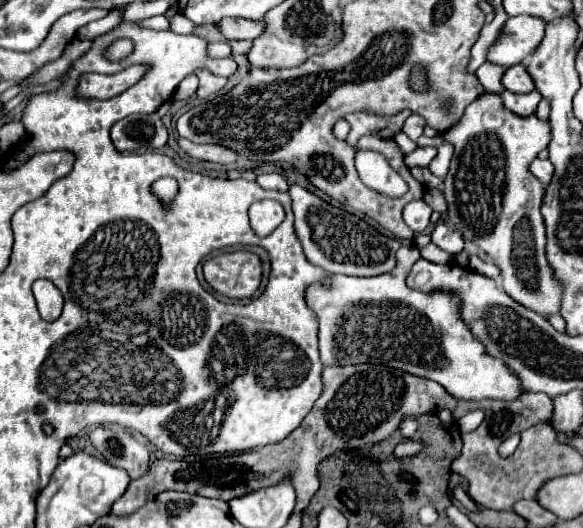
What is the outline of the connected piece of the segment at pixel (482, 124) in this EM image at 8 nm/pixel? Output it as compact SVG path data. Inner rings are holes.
M494 93L480 95L466 111L464 117L444 133L446 141L454 145L454 157L450 161L450 171L444 179L444 197L448 203L448 223L464 237L464 241L482 249L494 265L502 271L502 289L514 299L520 301L526 309L540 313L544 319L550 315L560 315L560 297L564 293L564 285L556 281L556 273L548 265L544 257L546 245L546 229L540 213L540 203L544 197L542 183L530 173L528 165L538 157L542 149L550 143L550 125L548 121L540 121L536 115L520 117L508 113L502 107L502 101Z

